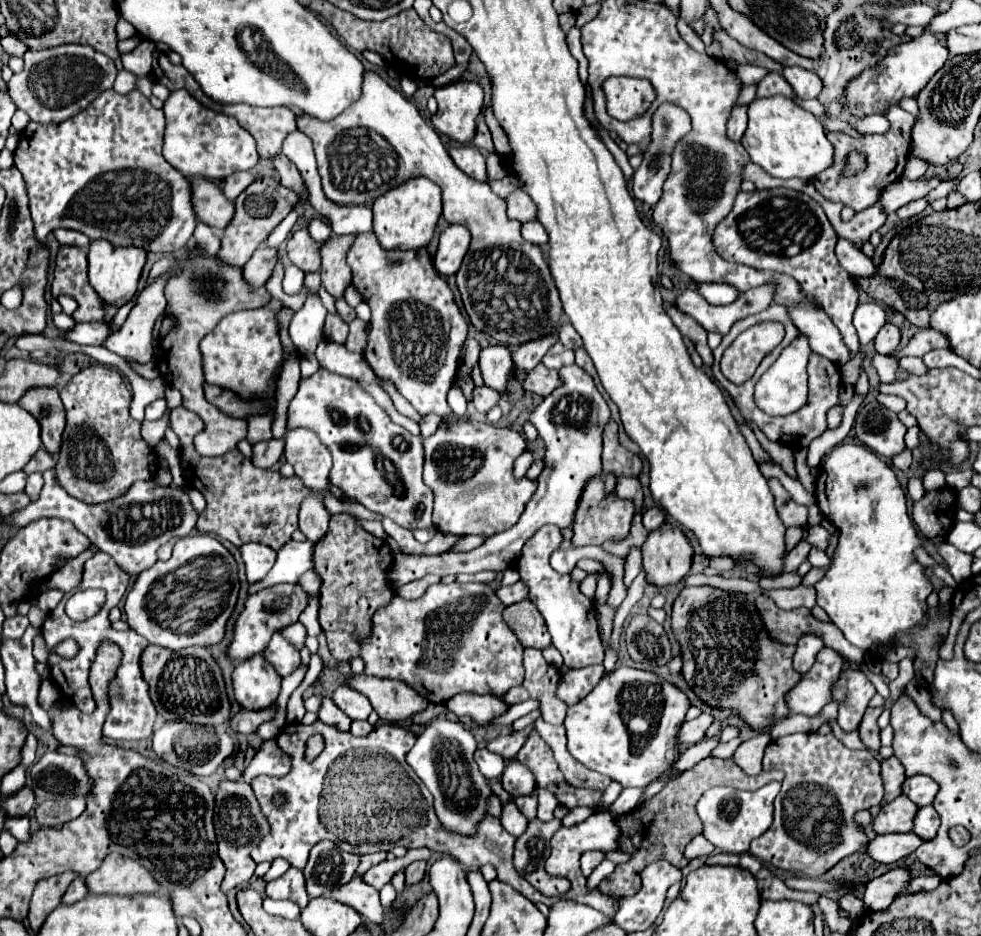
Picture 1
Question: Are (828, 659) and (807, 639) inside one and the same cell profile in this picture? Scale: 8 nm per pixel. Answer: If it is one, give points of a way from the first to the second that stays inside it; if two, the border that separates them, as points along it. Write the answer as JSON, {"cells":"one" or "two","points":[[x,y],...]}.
{"cells":"two","points":[[801,675],[810,671],[814,662],[816,662],[819,652],[826,647]]}

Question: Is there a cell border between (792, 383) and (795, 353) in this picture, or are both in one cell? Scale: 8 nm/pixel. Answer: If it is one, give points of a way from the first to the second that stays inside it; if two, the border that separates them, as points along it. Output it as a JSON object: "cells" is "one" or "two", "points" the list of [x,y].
{"cells":"one","points":[[793,368]]}

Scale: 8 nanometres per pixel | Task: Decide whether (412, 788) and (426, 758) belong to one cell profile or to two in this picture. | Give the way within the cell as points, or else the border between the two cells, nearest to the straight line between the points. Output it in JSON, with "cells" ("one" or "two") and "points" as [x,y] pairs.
{"cells":"two","points":[[417,734],[414,747],[406,754],[406,762],[414,770],[416,776],[426,785],[430,794],[432,794],[434,810],[438,819]]}

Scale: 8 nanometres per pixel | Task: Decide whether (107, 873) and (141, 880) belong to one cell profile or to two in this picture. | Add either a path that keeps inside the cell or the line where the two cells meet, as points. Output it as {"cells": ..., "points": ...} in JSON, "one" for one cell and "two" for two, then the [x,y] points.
{"cells":"one","points":[[117,874]]}

